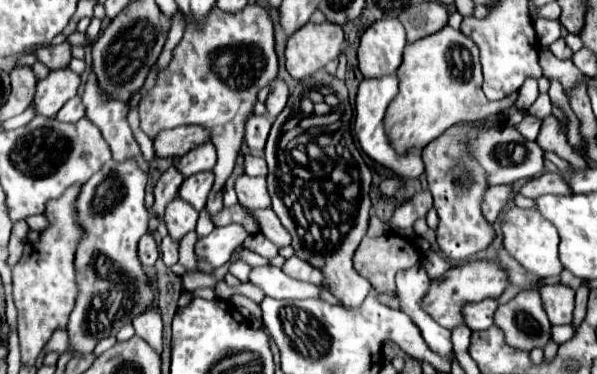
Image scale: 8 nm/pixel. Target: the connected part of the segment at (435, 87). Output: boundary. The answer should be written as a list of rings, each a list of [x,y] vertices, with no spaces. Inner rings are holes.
[[[443,27],[441,31],[427,35],[415,43],[409,43],[403,53],[403,63],[397,69],[399,93],[387,107],[383,127],[391,147],[397,153],[411,149],[423,149],[443,129],[459,121],[477,121],[514,106],[518,97],[515,92],[505,99],[493,102],[481,91],[481,63],[479,49],[461,31]]]

